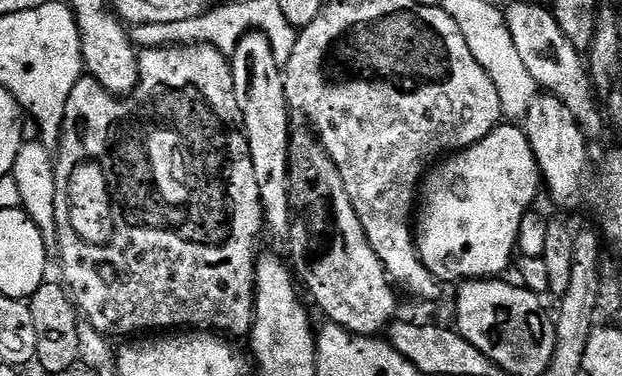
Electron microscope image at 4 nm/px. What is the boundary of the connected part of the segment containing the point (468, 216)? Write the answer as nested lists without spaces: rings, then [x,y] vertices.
[[[502,123],[487,134],[483,139],[479,139],[479,143],[475,143],[471,147],[460,150],[452,155],[446,156],[436,167],[430,168],[427,176],[424,178],[423,184],[419,189],[419,213],[421,217],[415,225],[415,244],[417,252],[421,254],[421,262],[427,267],[427,271],[431,271],[431,275],[435,275],[437,280],[442,283],[448,281],[460,282],[462,279],[497,279],[502,276],[501,273],[514,260],[513,249],[518,248],[517,240],[519,239],[519,231],[523,219],[534,208],[533,205],[537,201],[537,196],[543,193],[543,182],[541,179],[541,169],[537,166],[535,159],[535,151],[531,151],[531,143],[527,139],[524,128],[517,123]]]

